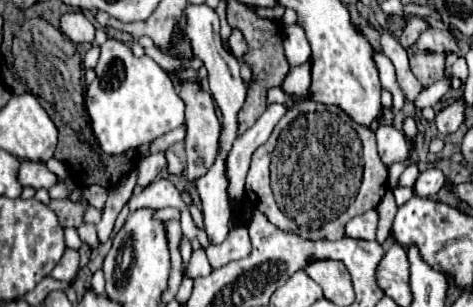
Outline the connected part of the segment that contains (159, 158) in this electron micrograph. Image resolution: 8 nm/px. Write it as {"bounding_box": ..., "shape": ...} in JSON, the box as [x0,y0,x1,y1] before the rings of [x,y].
{"bounding_box":[137,152,165,188],"shape":[[[161,152],[145,158],[145,160],[139,164],[139,180],[137,180],[139,186],[141,186],[141,188],[149,186],[163,168],[165,168],[165,156],[163,156]]]}

